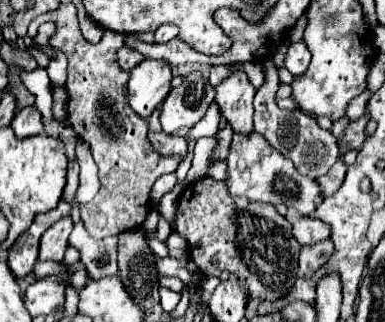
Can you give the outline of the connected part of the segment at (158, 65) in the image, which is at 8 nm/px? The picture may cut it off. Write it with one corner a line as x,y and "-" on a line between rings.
142,60
136,68
130,70
128,82
128,100
136,114
148,118
152,110
164,102
170,92
172,68
164,60

